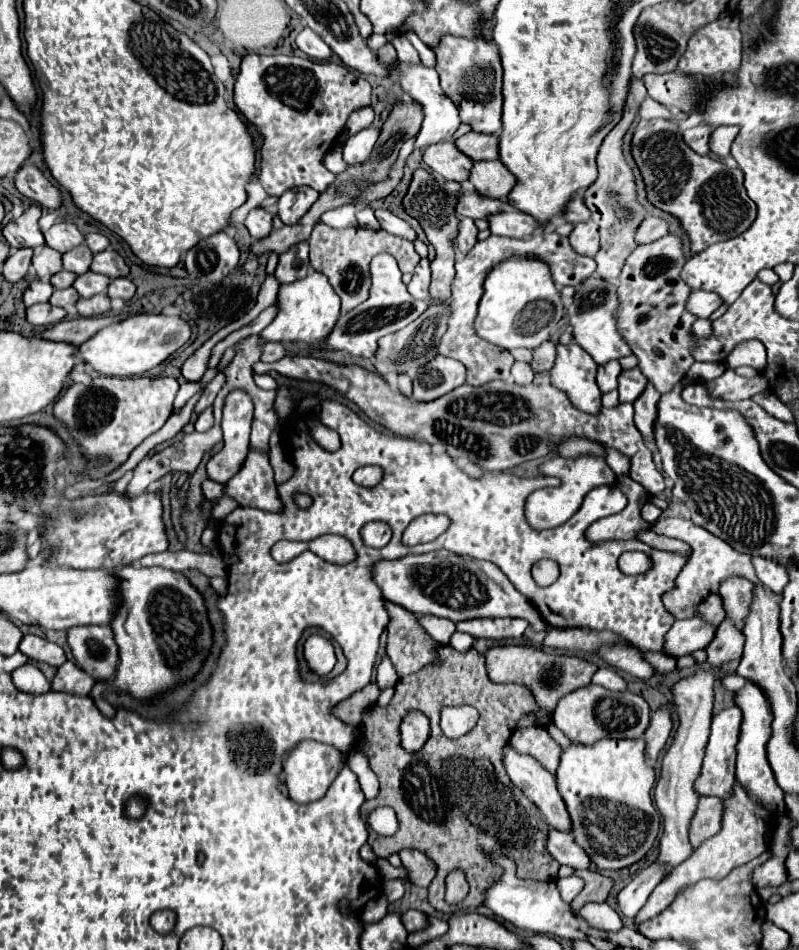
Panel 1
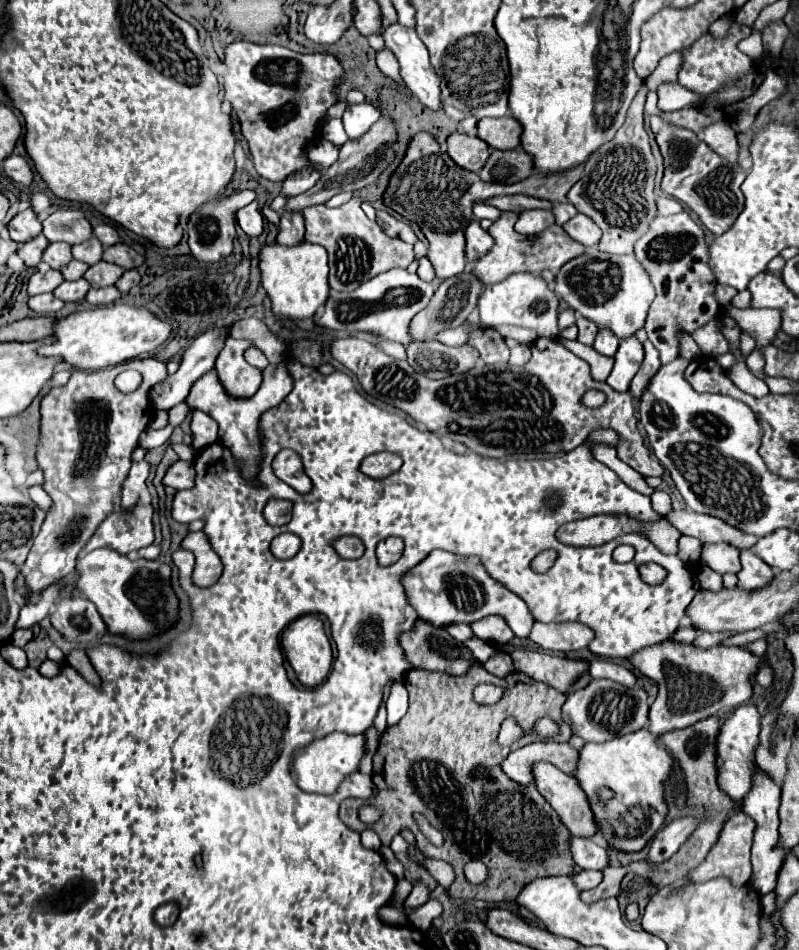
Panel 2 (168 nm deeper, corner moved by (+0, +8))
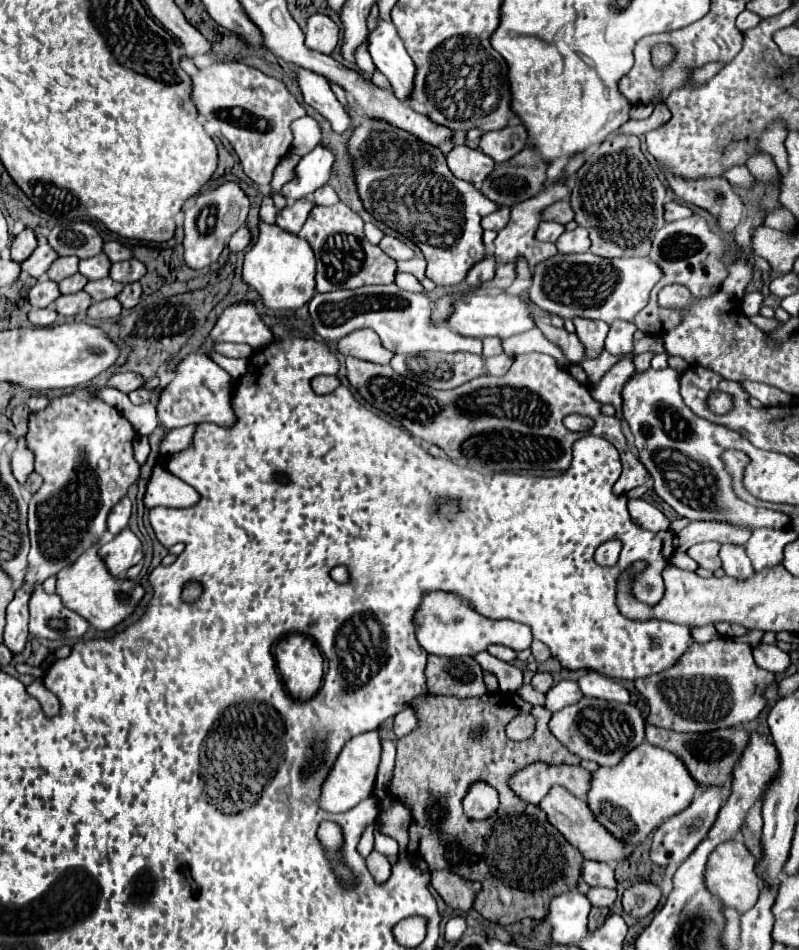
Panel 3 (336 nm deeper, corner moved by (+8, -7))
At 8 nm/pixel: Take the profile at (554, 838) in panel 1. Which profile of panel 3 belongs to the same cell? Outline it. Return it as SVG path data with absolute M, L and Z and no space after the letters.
M585 861L581 867L581 879L585 883L593 885L601 885L601 887L615 887L615 875L613 875L613 867L609 863L597 863L597 861Z

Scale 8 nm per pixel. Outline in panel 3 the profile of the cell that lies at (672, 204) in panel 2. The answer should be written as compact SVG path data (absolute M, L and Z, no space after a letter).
M667 201L667 203L665 203L665 221L667 221L667 223L669 223L669 221L677 221L677 219L685 219L685 217L689 217L689 215L693 215L693 213L691 213L691 209L685 207L685 205L679 205L677 201Z

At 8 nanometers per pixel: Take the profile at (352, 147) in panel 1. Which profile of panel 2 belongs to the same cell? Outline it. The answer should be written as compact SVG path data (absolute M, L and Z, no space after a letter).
M371 102L347 104L343 112L343 126L345 126L347 136L353 140L365 134L365 130L369 130L379 118L381 118L381 112Z

